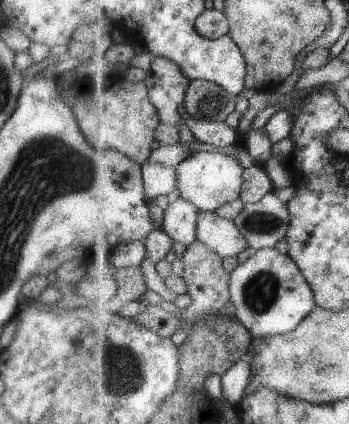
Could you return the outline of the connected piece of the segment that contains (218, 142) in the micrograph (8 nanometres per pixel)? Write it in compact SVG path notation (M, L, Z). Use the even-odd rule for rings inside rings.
M190 118L185 123L197 140L215 148L229 148L243 143L237 131L226 123L207 122L195 118Z

